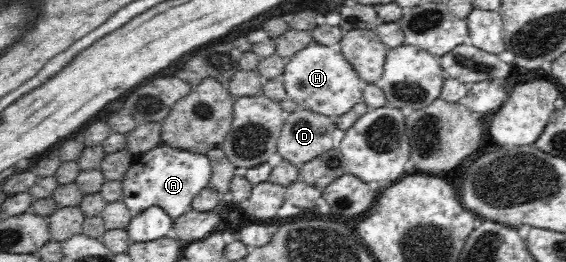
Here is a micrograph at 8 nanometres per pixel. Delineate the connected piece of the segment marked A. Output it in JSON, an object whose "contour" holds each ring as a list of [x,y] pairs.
{"contour":[[[158,144],[156,149],[136,155],[135,162],[122,179],[122,202],[132,216],[152,205],[158,205],[169,217],[176,218],[192,209],[193,198],[210,183],[211,176],[212,162],[205,154]]]}

